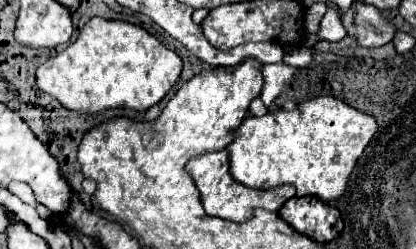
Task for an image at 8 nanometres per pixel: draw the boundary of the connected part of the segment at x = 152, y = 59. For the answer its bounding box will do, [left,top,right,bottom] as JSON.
[36,16,180,110]

